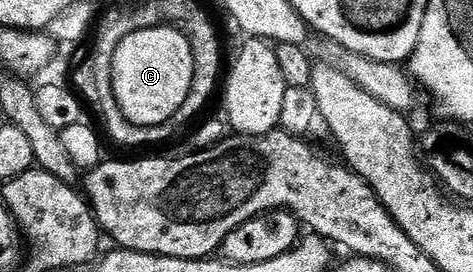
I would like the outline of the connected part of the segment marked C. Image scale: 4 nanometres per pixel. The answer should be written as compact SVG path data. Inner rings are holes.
M138 28L133 34L129 34L129 38L119 43L117 54L113 54L113 94L117 98L117 106L121 106L121 114L125 114L125 118L129 118L129 122L133 122L139 128L159 128L165 122L169 122L169 118L173 118L177 110L181 110L188 103L189 90L192 86L193 50L189 50L189 42L185 34L181 34L175 28Z

